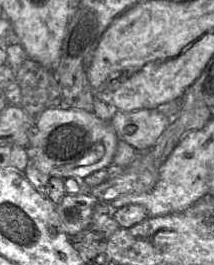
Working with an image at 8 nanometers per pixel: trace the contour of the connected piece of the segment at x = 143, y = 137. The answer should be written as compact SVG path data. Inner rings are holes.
M158 109L113 111L111 118L118 139L127 142L137 152L150 151L170 122L171 119Z

